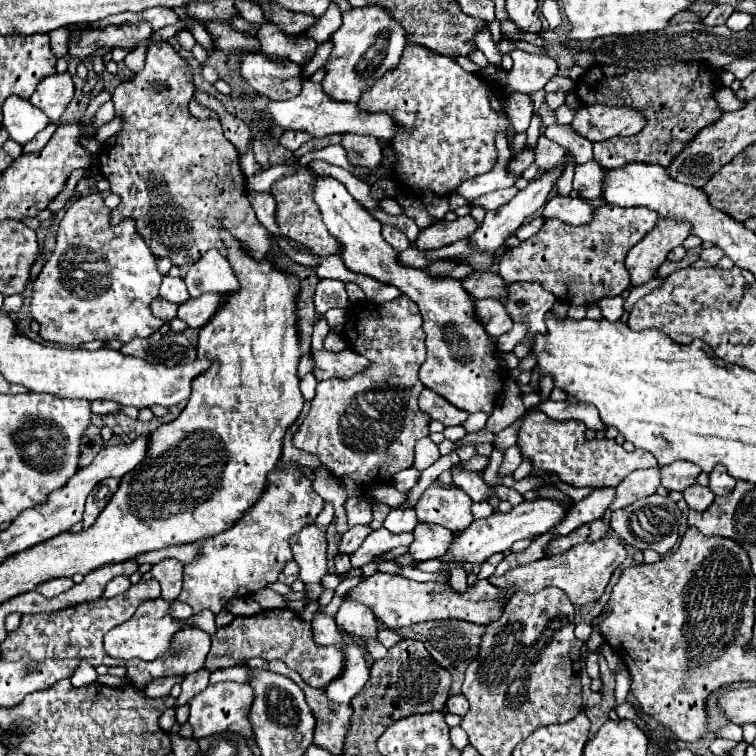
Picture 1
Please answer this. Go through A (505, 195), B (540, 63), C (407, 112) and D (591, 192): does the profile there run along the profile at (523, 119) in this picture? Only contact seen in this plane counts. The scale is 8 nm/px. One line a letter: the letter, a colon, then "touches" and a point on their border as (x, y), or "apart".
A: apart
B: touches (521, 93)
C: touches (510, 122)
D: apart

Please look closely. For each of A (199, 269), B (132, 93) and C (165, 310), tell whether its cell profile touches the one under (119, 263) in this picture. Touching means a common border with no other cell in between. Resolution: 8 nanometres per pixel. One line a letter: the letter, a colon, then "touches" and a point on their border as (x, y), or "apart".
A: apart
B: touches (136, 230)
C: touches (153, 312)

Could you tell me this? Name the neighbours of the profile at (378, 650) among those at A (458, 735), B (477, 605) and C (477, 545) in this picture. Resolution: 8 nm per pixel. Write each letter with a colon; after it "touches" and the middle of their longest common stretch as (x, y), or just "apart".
A: apart
B: touches (366, 606)
C: apart

